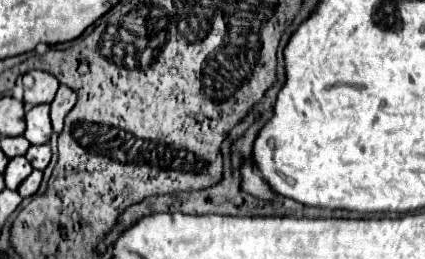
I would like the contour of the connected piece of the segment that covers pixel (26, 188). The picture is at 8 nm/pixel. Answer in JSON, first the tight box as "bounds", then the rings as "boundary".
{"bounds":[17,170,43,198],"boundary":[[[33,170],[33,172],[19,184],[19,188],[17,188],[17,192],[21,194],[21,198],[33,196],[33,194],[37,192],[39,184],[41,184],[41,178],[43,178],[43,172],[41,172],[41,170]]]}

